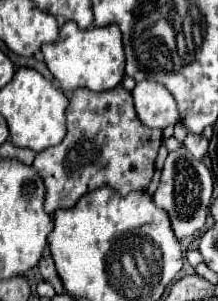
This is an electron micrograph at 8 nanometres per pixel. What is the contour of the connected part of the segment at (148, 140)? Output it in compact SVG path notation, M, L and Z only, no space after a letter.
M121 84L107 92L91 92L87 88L75 90L67 108L67 134L63 142L39 152L33 160L35 172L45 182L45 202L43 202L45 212L51 216L57 208L71 208L83 194L101 186L111 186L121 196L127 196L133 190L145 190L155 172L153 164L161 148L161 140L163 132L159 128L147 128L139 122L133 98Z

